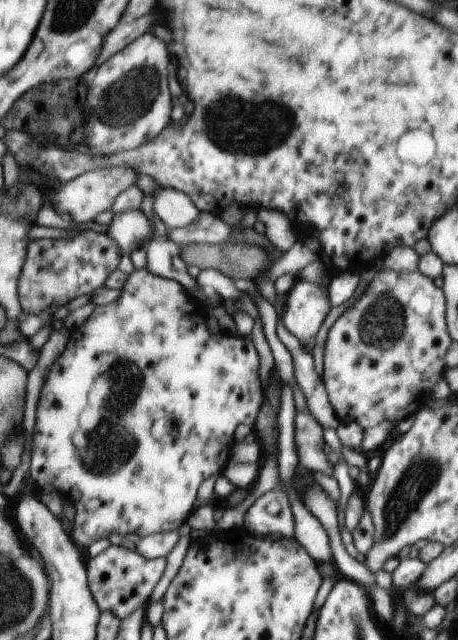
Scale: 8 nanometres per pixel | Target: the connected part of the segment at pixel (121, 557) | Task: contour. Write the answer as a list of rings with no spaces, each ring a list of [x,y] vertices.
[[[112,545],[95,558],[88,558],[89,590],[97,602],[98,613],[108,613],[121,620],[137,608],[147,605],[147,599],[161,578],[165,565],[165,557],[143,559],[138,553]]]

